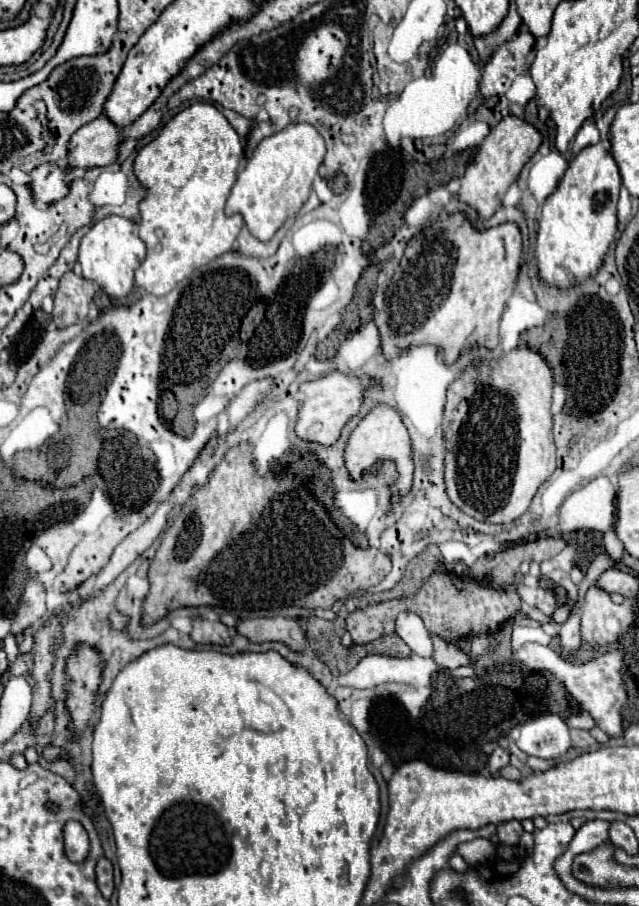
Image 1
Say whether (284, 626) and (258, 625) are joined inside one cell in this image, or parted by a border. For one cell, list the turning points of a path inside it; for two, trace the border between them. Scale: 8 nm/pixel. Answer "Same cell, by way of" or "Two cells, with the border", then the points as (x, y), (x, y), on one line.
Same cell, by way of (271, 625)

